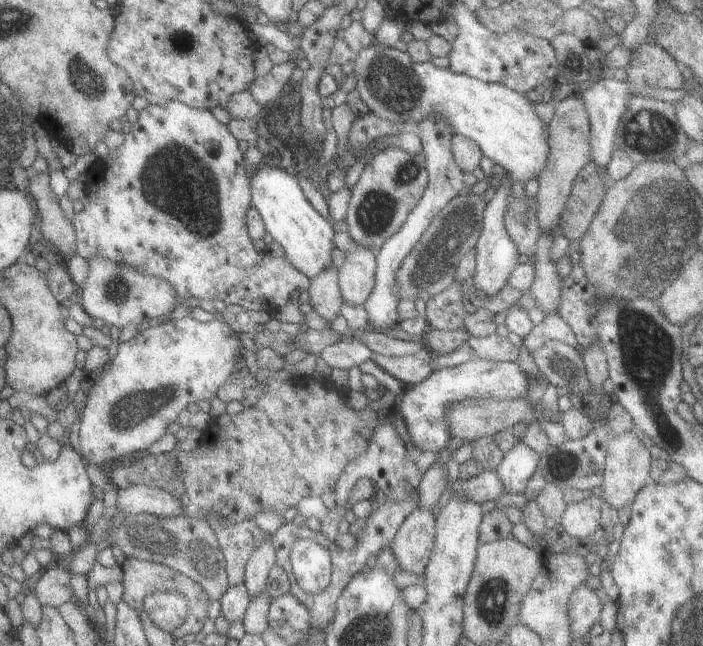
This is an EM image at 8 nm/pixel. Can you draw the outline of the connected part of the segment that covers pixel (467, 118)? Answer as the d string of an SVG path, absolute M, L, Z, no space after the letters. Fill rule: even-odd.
M366 46L353 56L353 76L359 98L365 103L368 111L389 122L411 121L417 124L429 115L444 120L455 135L470 138L480 148L481 154L499 164L513 182L525 184L531 178L536 179L546 166L548 157L548 134L545 124L535 111L533 104L523 95L502 84L486 83L462 74L452 73L447 67L439 68L430 61L411 62L407 53L393 47Z

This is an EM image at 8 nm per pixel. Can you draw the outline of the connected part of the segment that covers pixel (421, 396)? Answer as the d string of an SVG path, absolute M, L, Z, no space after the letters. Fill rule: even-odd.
M470 357L458 366L441 367L431 371L425 380L405 388L403 394L395 401L395 406L405 422L410 445L420 451L437 452L440 448L450 446L451 436L444 419L444 410L449 403L473 398L475 394L509 400L526 398L526 392L527 375L517 362Z

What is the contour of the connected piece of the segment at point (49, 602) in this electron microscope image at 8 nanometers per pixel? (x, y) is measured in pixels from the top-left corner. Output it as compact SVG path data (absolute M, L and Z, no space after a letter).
M53 564L42 569L32 593L37 602L43 607L55 607L60 604L74 601L74 596L70 588L69 579L72 574L67 570Z

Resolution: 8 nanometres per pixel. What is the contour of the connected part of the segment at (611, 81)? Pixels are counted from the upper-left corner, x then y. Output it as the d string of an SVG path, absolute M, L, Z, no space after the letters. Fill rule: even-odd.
M606 74L603 79L594 83L591 82L587 88L580 92L579 97L583 101L588 116L590 160L604 170L604 164L609 160L615 147L614 136L619 119L622 118L622 114L626 111L632 94L625 81L618 81Z

